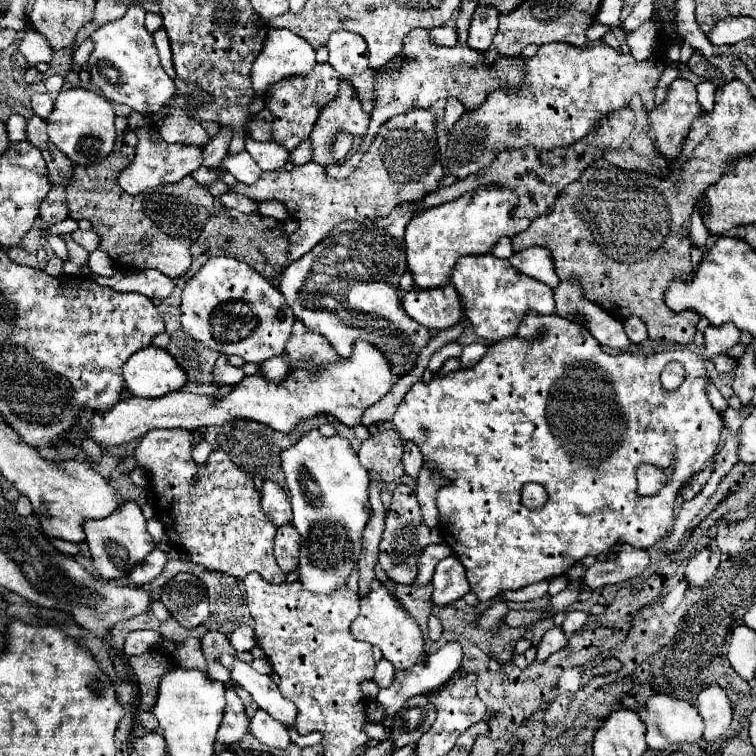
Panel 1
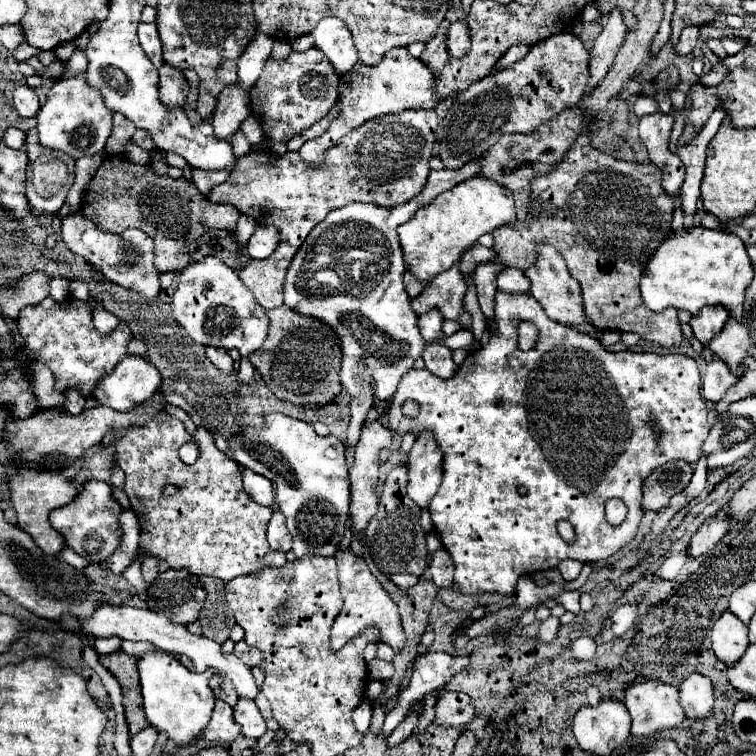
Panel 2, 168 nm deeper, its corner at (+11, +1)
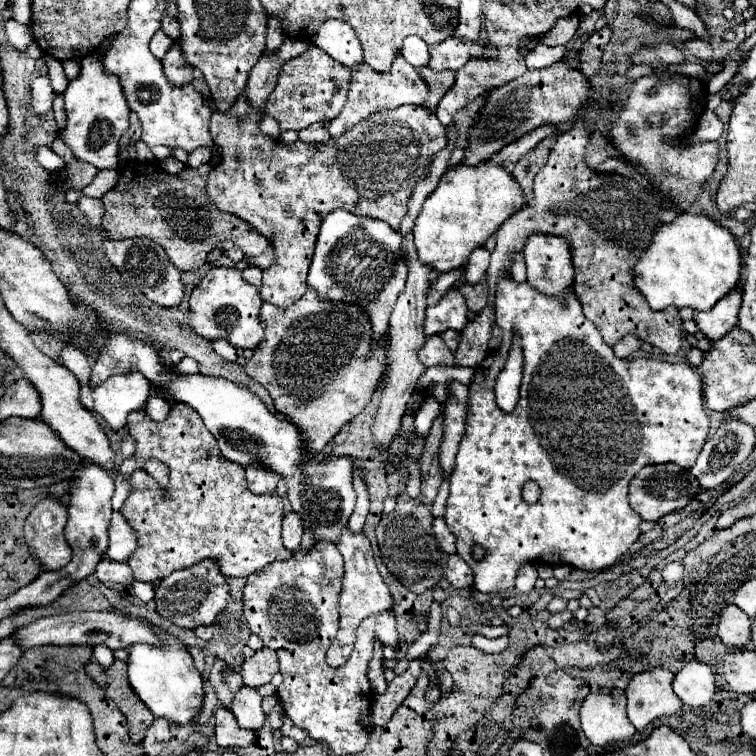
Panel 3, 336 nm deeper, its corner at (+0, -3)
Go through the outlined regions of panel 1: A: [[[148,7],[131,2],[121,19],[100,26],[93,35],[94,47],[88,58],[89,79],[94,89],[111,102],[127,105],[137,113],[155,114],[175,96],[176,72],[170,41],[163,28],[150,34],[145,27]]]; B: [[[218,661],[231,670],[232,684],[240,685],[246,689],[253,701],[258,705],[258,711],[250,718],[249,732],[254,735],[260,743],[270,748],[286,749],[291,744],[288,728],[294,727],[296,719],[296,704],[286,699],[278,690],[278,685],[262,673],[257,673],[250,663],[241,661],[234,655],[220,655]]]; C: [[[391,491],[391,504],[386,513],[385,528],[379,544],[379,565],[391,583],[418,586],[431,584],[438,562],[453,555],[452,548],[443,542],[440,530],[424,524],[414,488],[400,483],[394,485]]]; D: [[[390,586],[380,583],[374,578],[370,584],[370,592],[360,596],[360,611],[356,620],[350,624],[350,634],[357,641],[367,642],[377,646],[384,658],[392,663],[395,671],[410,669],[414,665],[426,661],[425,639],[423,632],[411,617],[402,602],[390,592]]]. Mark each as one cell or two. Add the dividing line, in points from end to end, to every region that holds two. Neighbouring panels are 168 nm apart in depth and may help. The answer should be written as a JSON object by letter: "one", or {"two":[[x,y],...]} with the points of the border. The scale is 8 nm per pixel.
{"A":{"two":[[152,34],[159,63],[173,80]]},"B":{"two":[[259,708],[269,712],[287,728]]},"C":{"two":[[442,542],[428,544],[423,549],[418,560],[414,583]]},"D":"one"}

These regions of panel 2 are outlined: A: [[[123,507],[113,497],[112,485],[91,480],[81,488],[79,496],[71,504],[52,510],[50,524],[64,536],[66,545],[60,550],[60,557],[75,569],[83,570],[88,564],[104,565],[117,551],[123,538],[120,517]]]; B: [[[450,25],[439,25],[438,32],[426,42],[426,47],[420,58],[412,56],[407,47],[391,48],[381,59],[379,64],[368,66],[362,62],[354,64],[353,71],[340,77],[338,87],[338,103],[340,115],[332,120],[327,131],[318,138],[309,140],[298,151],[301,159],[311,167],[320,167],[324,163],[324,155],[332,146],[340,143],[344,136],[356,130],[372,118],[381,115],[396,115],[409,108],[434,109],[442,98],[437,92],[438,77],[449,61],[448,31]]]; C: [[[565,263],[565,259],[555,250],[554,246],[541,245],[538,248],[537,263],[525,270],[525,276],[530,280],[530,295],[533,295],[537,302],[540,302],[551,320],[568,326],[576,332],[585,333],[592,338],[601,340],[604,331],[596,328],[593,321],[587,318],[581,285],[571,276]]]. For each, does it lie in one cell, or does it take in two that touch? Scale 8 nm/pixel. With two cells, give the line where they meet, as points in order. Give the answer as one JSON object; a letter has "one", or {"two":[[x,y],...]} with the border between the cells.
{"A":{"two":[[65,546],[68,545],[88,563]]},"B":{"two":[[419,58],[428,66],[438,76]]},"C":"one"}

